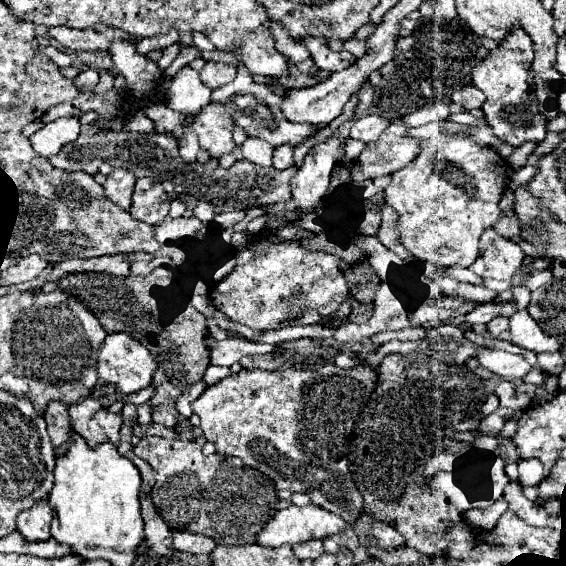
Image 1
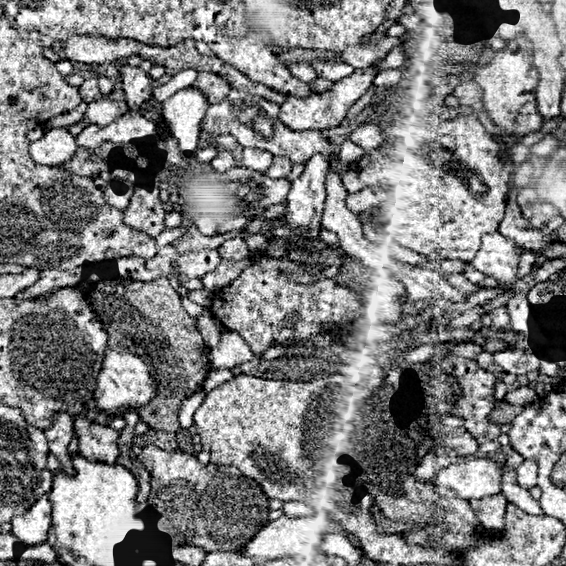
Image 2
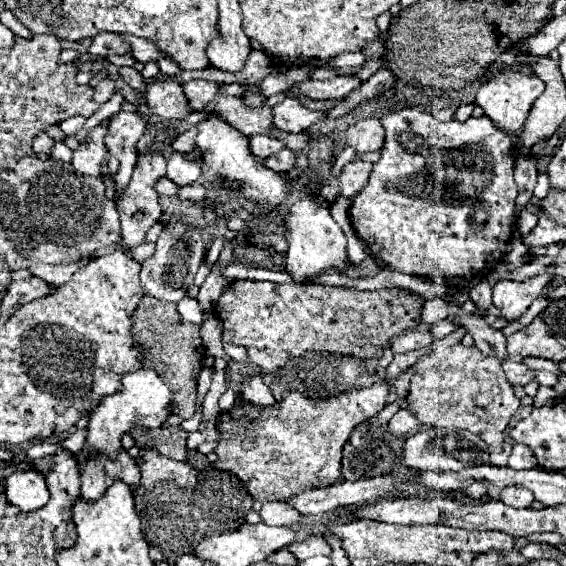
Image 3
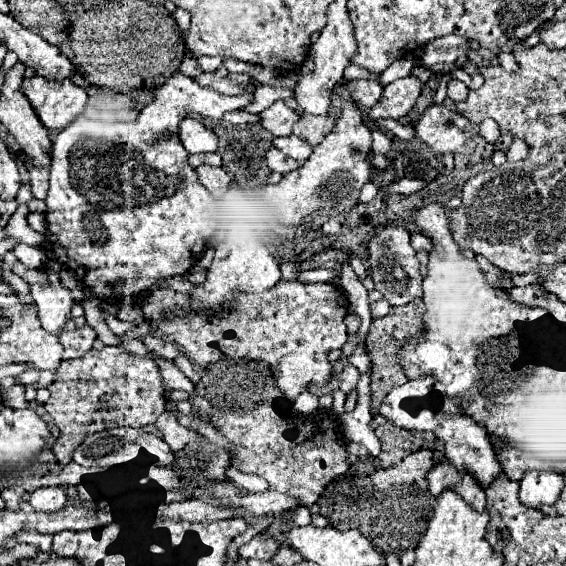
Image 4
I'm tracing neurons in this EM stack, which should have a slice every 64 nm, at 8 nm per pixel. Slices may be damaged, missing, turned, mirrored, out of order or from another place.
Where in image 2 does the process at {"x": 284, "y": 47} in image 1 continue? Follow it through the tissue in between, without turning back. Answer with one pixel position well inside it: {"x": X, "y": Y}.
{"x": 306, "y": 72}

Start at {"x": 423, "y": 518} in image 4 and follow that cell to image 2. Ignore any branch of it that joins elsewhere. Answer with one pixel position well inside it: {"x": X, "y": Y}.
{"x": 214, "y": 507}

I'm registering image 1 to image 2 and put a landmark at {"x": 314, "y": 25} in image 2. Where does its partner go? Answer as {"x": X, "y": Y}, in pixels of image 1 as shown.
{"x": 315, "y": 19}

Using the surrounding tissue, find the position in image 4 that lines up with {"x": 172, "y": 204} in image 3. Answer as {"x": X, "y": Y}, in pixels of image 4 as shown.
{"x": 393, "y": 204}

